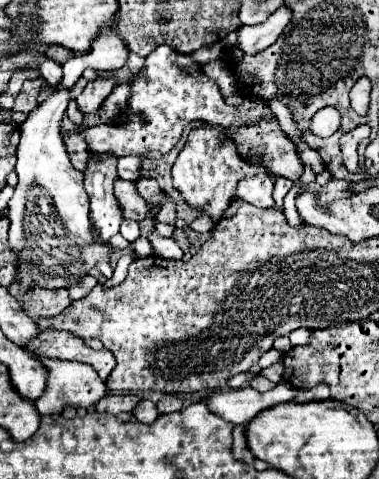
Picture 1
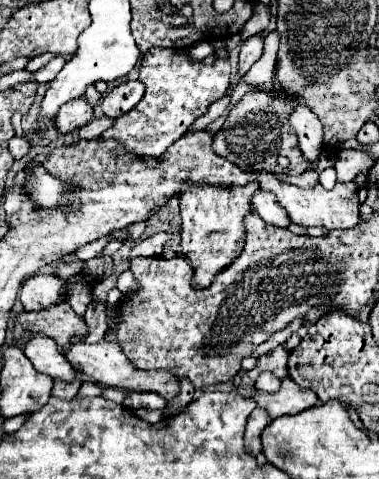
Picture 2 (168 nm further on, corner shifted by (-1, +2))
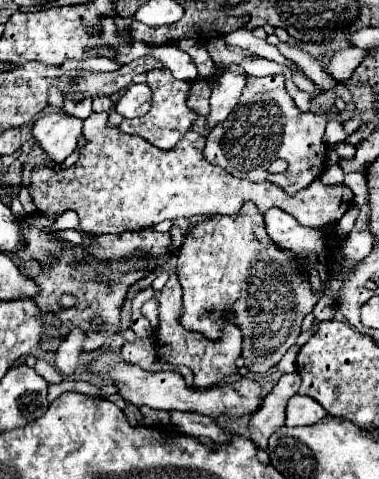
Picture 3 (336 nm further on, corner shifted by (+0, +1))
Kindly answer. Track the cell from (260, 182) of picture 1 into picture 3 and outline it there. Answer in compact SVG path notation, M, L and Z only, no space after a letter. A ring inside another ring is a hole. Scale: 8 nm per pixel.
M270 208L264 214L264 222L266 222L268 236L280 248L286 248L286 250L290 250L294 254L302 254L304 252L304 256L310 256L312 252L320 252L322 250L320 230L304 228L304 226L296 224L296 220L292 220L292 216L288 216L280 208Z

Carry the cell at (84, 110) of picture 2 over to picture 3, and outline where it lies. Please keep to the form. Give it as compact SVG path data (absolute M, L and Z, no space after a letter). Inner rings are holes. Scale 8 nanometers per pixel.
M64 112L44 114L34 122L34 142L46 150L48 162L60 164L74 152L82 124L80 118Z

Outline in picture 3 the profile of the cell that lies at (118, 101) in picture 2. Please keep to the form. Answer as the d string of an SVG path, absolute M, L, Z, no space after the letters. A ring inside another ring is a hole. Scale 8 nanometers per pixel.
M132 84L120 98L118 102L114 104L114 110L118 114L122 114L124 118L138 118L138 116L144 116L150 108L150 88L148 84Z

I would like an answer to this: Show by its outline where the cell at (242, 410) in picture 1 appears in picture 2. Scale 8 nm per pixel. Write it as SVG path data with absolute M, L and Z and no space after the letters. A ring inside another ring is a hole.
M285 377L281 383L281 389L277 393L253 393L255 401L259 407L267 409L269 415L275 417L283 417L283 415L295 415L301 413L305 409L311 409L317 405L317 395L309 389L299 387L297 383L293 383L293 379Z

